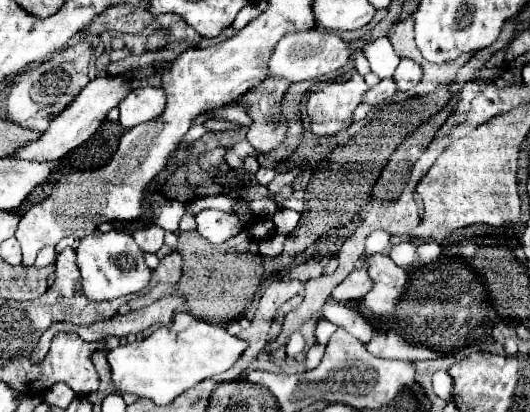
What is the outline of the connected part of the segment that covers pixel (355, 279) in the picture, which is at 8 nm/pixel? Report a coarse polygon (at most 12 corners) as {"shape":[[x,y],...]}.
{"shape":[[355,269],[333,289],[331,299],[347,303],[363,299],[373,281]]}

